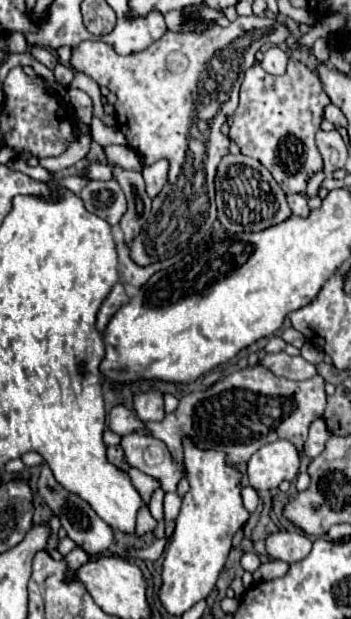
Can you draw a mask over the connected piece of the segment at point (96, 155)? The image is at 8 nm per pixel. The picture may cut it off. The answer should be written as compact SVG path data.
M92 139L92 147L90 147L90 151L88 151L86 157L88 157L90 161L96 161L96 163L108 163L106 153L104 153L104 147L98 145L94 139Z

